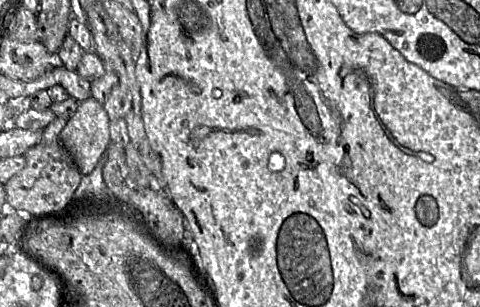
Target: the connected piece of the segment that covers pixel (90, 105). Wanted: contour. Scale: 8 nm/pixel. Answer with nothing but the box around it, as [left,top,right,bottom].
[59,97,110,175]

